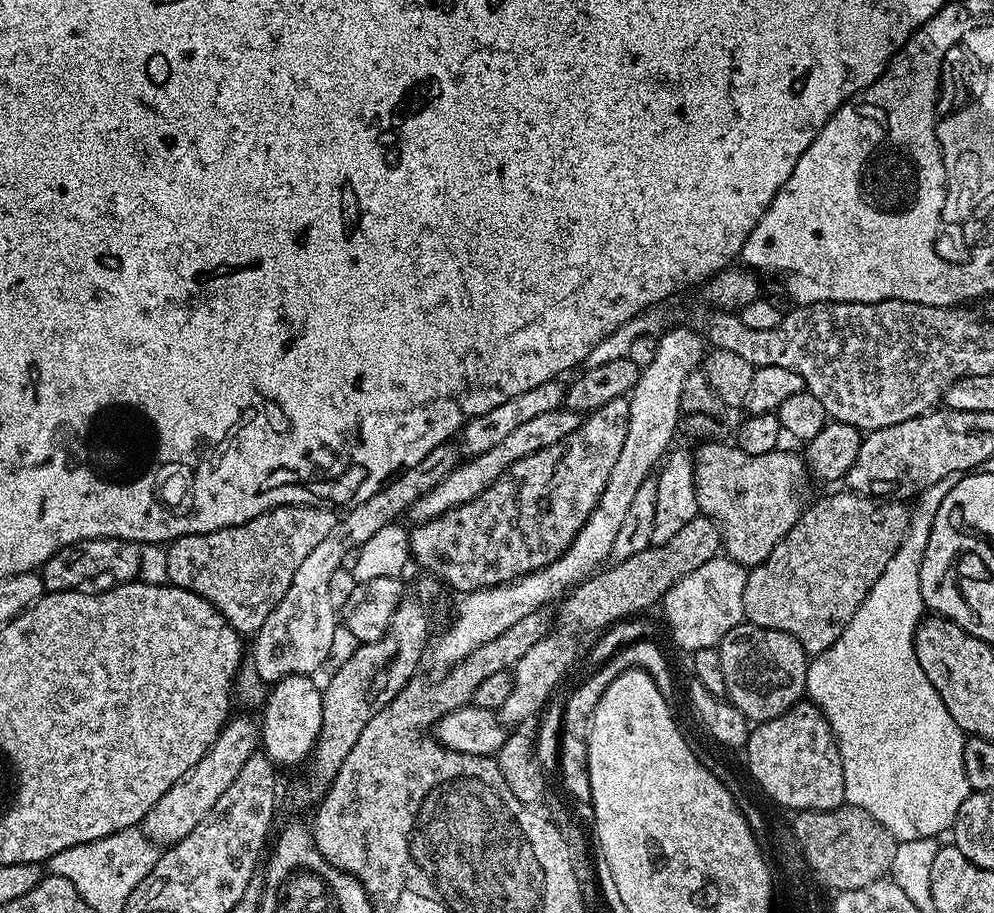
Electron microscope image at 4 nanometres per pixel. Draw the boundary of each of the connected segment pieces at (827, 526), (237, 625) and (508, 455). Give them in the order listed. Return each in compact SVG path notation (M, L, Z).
M843 490L844 492L836 492L833 496L824 496L817 504L812 504L803 509L798 518L798 522L794 522L792 529L785 534L782 542L778 542L778 546L774 546L774 550L770 550L768 557L761 564L748 572L748 581L746 582L746 590L742 594L742 602L744 603L744 620L754 626L762 626L770 630L778 630L793 636L799 644L804 647L805 652L815 654L826 650L830 646L834 646L834 642L842 634L842 630L850 622L850 618L854 618L854 614L858 610L858 606L862 606L862 602L866 598L866 594L870 594L870 586L874 586L874 582L878 582L878 578L882 574L882 570L886 570L886 562L890 562L890 558L894 558L894 554L902 546L902 542L908 533L908 517L910 515L907 507L903 508L903 503L897 502L892 498L876 499L870 496L861 496L858 492L851 490Z
M284 504L245 524L235 524L206 534L183 536L167 545L168 579L175 587L185 588L210 601L228 620L228 625L237 632L255 634L270 612L282 602L298 566L324 541L337 519L337 513L330 508L315 508L309 504Z
M563 406L530 418L530 422L518 426L504 441L498 442L498 446L486 450L486 454L465 459L440 484L413 502L410 507L413 521L433 520L450 511L451 508L457 508L474 498L478 498L478 494L485 492L514 462L542 450L546 446L554 446L554 442L562 442L562 438L574 434L574 430L578 430L581 419L581 413Z

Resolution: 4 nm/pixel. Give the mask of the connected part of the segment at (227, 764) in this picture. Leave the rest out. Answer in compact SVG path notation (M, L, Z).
M238 716L229 719L208 753L183 778L174 782L174 786L170 786L170 790L166 790L162 798L158 798L156 805L144 817L143 831L147 832L157 845L171 846L186 838L186 834L190 834L190 830L194 830L194 826L198 826L202 818L206 818L210 810L214 810L214 802L218 802L218 798L226 794L230 782L238 778L238 770L246 766L251 756L257 755L258 745L262 740L261 729L257 721L255 724L250 717Z

